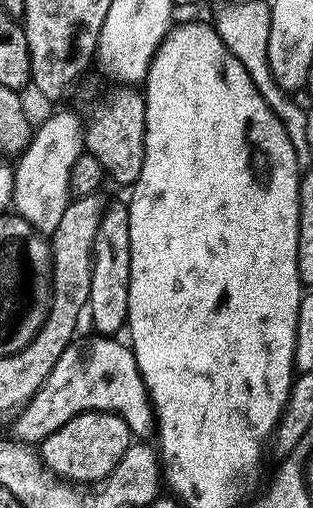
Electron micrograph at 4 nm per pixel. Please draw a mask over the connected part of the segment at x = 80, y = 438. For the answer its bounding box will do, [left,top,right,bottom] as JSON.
[40,410,131,484]

